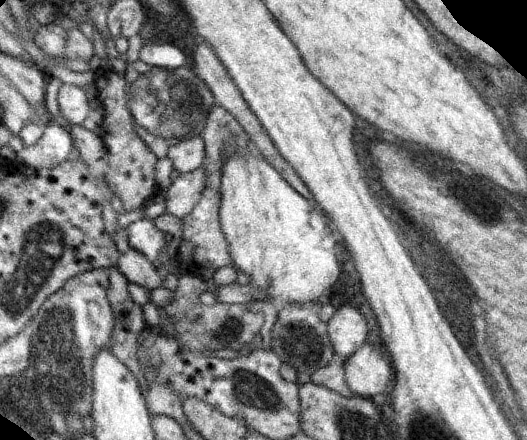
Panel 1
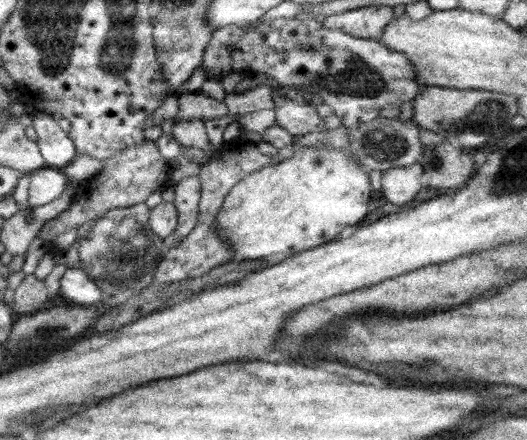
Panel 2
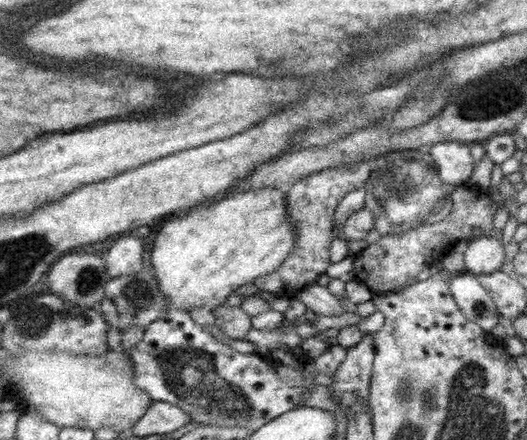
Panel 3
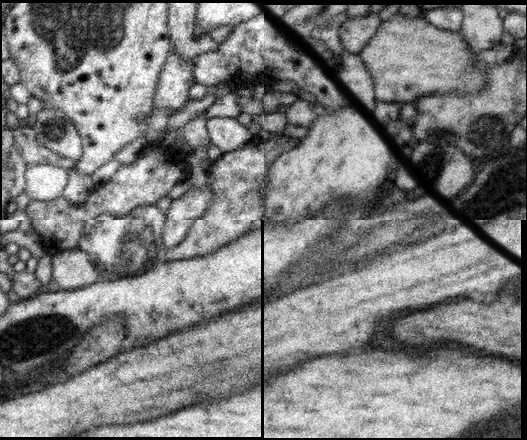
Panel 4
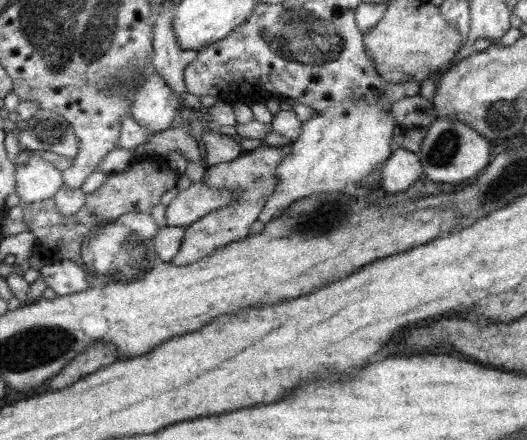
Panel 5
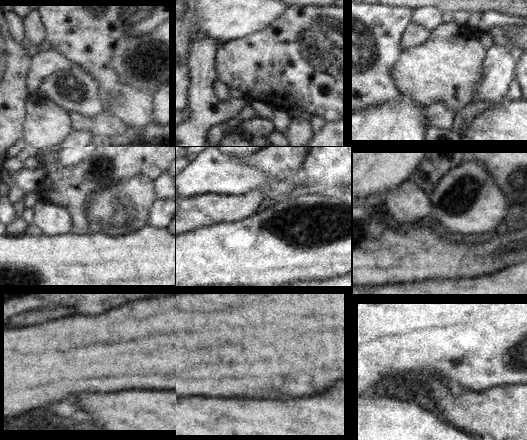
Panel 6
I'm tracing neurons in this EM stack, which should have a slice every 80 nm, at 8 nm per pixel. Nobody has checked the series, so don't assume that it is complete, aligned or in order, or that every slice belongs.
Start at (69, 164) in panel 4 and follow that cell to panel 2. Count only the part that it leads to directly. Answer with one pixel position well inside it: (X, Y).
(12, 148)

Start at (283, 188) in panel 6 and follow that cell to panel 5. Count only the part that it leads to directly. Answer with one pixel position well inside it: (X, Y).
(190, 205)

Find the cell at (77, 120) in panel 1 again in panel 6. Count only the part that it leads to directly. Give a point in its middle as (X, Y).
(48, 125)

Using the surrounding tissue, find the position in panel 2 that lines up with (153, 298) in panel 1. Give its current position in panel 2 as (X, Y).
(228, 92)

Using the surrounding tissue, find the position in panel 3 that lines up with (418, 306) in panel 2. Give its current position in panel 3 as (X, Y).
(110, 132)

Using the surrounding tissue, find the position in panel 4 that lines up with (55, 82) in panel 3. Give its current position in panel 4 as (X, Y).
(477, 343)

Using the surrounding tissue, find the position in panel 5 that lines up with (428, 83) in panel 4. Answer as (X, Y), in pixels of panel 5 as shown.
(438, 69)

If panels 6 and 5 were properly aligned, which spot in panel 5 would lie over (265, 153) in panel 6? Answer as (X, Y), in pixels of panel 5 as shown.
(252, 162)

